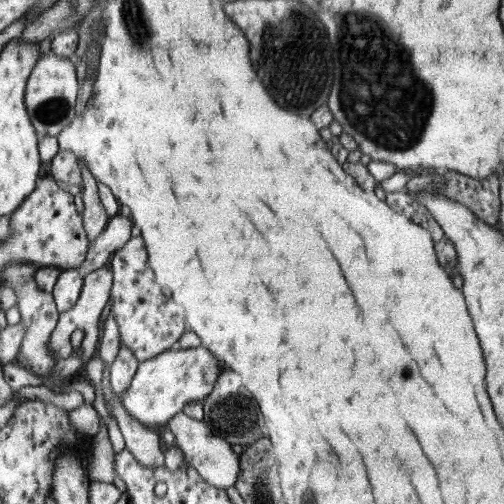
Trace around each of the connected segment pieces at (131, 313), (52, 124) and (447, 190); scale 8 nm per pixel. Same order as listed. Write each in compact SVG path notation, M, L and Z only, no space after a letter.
M130 237L130 240L112 256L110 268L113 274L110 312L116 319L121 343L128 347L138 362L175 348L186 327L183 307L173 301L156 282L143 238Z
M43 54L39 58L28 76L24 91L24 105L36 136L40 139L45 136L57 137L66 125L72 123L80 106L77 103L79 88L73 59L54 54Z
M446 171L442 174L444 182L428 184L421 192L446 196L472 210L476 218L490 224L492 228L500 229L501 200L498 175L492 173L483 180L475 180L456 171Z

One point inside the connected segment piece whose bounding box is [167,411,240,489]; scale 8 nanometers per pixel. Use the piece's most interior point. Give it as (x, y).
(216, 460)

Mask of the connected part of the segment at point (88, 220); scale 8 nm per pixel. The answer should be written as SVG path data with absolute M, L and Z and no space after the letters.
M84 160L81 161L81 178L84 187L82 192L82 202L84 203L84 211L82 212L83 227L85 228L87 238L89 241L94 241L94 237L100 235L104 227L108 224L109 216L102 205L97 182L89 174Z

